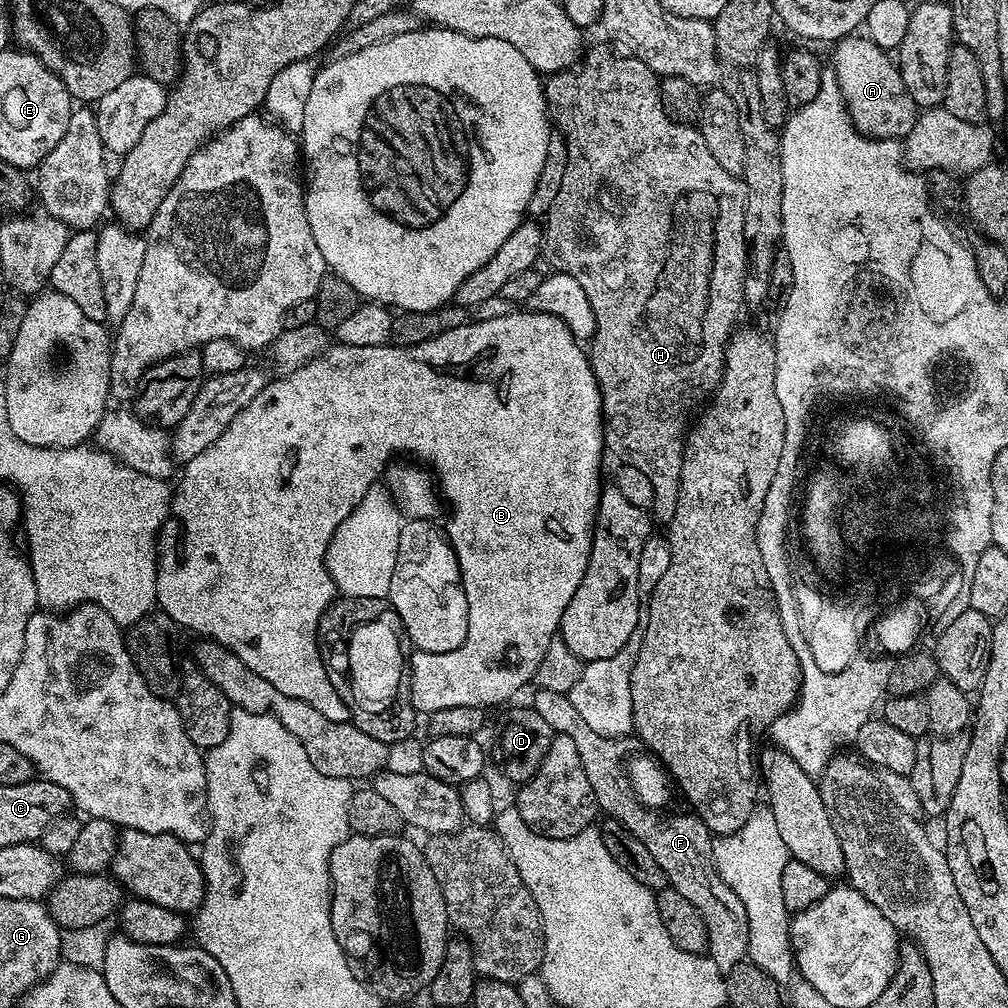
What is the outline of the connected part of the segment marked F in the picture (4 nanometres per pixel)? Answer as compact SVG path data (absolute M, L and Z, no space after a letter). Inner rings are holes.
M539 690L535 695L530 700L532 709L542 714L555 735L574 741L578 758L582 758L582 770L586 770L586 778L590 781L590 790L594 790L597 809L605 817L626 826L638 842L644 843L646 850L650 850L650 855L658 861L658 866L662 866L669 885L698 906L698 914L702 914L708 931L707 957L713 959L724 974L734 966L745 963L747 944L750 942L746 909L734 890L719 876L712 860L713 837L708 836L707 826L696 817L699 815L660 816L664 814L646 807L635 796L628 777L626 761L634 752L631 739L594 734L594 730L590 730L590 726L586 726L586 721L578 715L578 710L574 710L574 702L570 702L565 693Z

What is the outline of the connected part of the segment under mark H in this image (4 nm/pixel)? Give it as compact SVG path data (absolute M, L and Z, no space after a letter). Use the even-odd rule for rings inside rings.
M592 48L589 52L587 49L575 66L562 72L553 72L543 81L548 114L551 123L564 134L564 140L568 144L568 157L562 186L546 217L542 256L545 261L548 259L549 269L570 274L570 278L576 279L578 286L586 290L586 298L590 298L590 310L594 310L596 323L590 341L590 363L602 398L604 447L611 455L613 452L617 456L620 464L634 466L637 470L642 470L646 478L650 478L650 483L654 486L651 515L657 525L667 526L674 518L674 510L678 510L684 441L690 428L688 415L692 411L695 413L720 387L720 379L724 373L724 351L729 336L737 327L736 315L744 304L744 277L748 274L748 247L744 241L744 181L741 177L731 176L729 172L722 170L722 166L718 166L718 161L714 154L710 154L706 138L702 138L699 127L671 120L666 110L662 110L660 80L656 72L638 58L627 54L619 55L612 56L608 48Z

